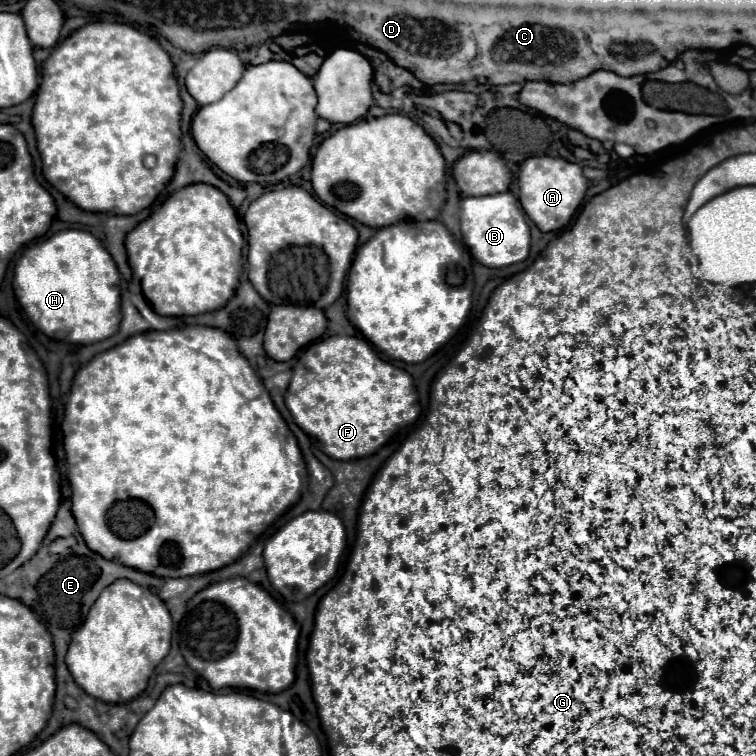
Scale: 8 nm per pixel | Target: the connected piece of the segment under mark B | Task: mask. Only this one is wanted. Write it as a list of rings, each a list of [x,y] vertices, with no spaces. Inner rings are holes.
[[[510,192],[464,198],[460,204],[460,224],[462,224],[462,240],[468,246],[470,254],[480,264],[488,268],[504,268],[510,264],[524,262],[528,258],[530,228],[520,202]]]

